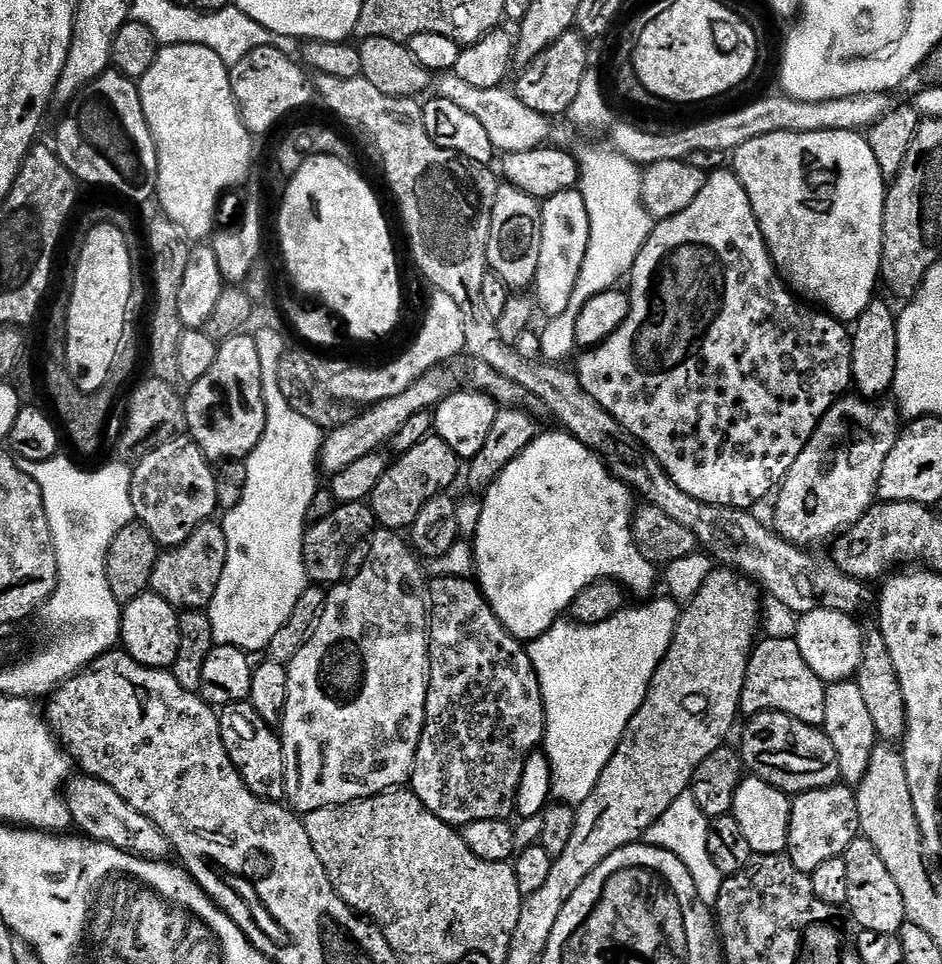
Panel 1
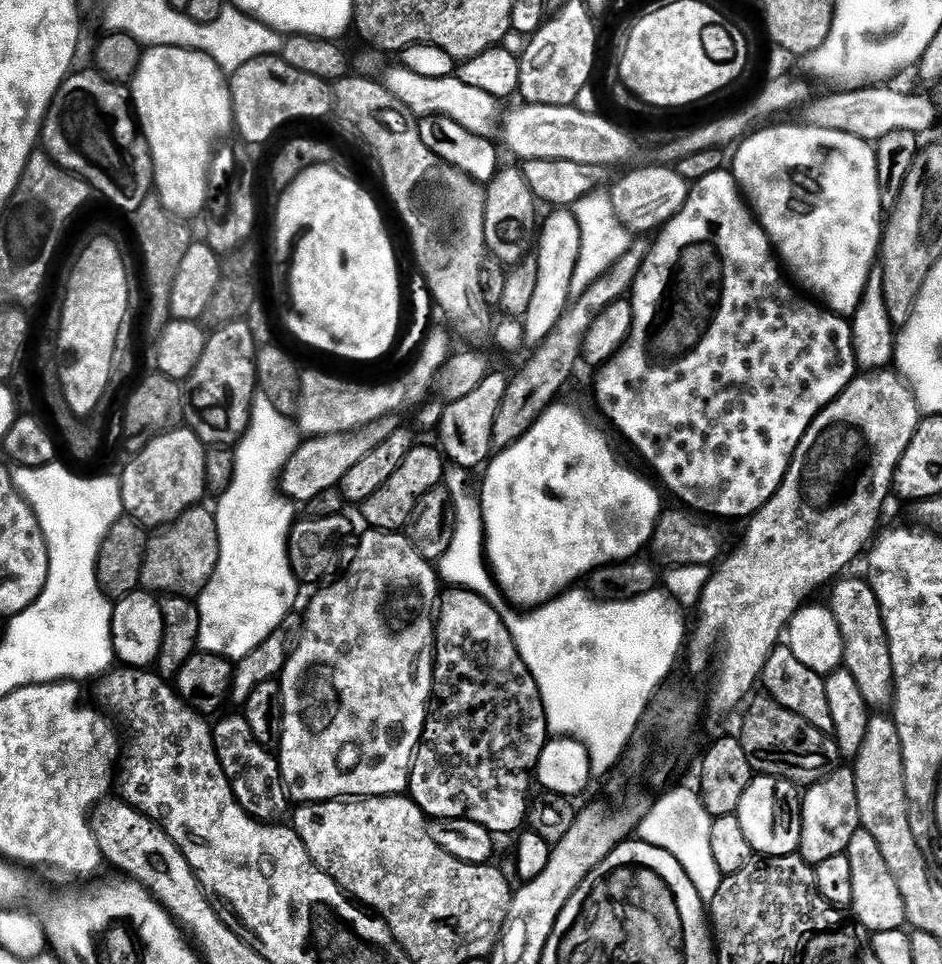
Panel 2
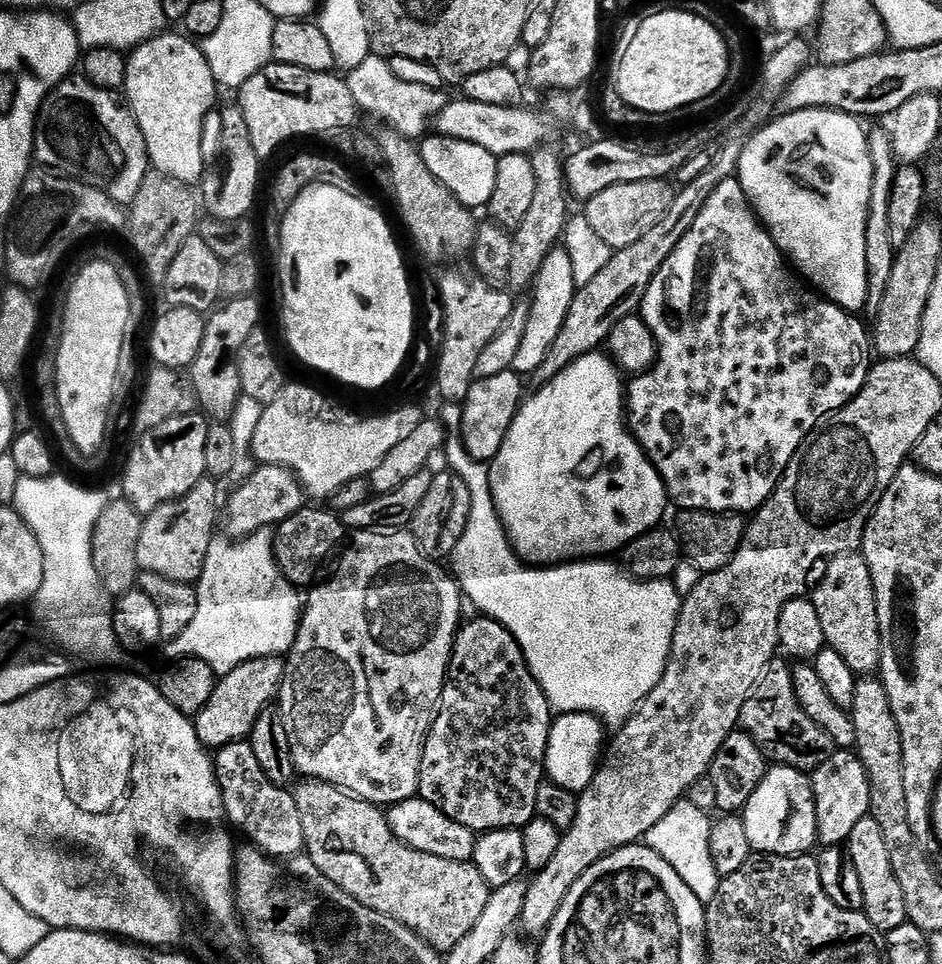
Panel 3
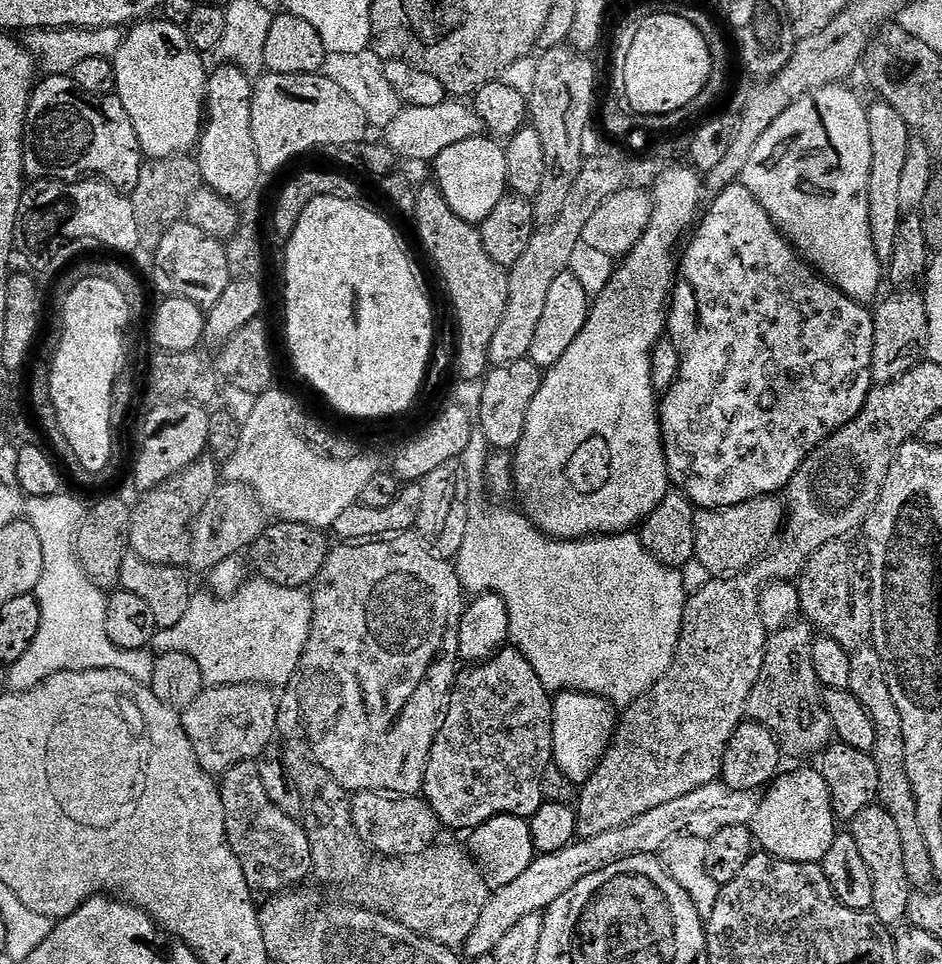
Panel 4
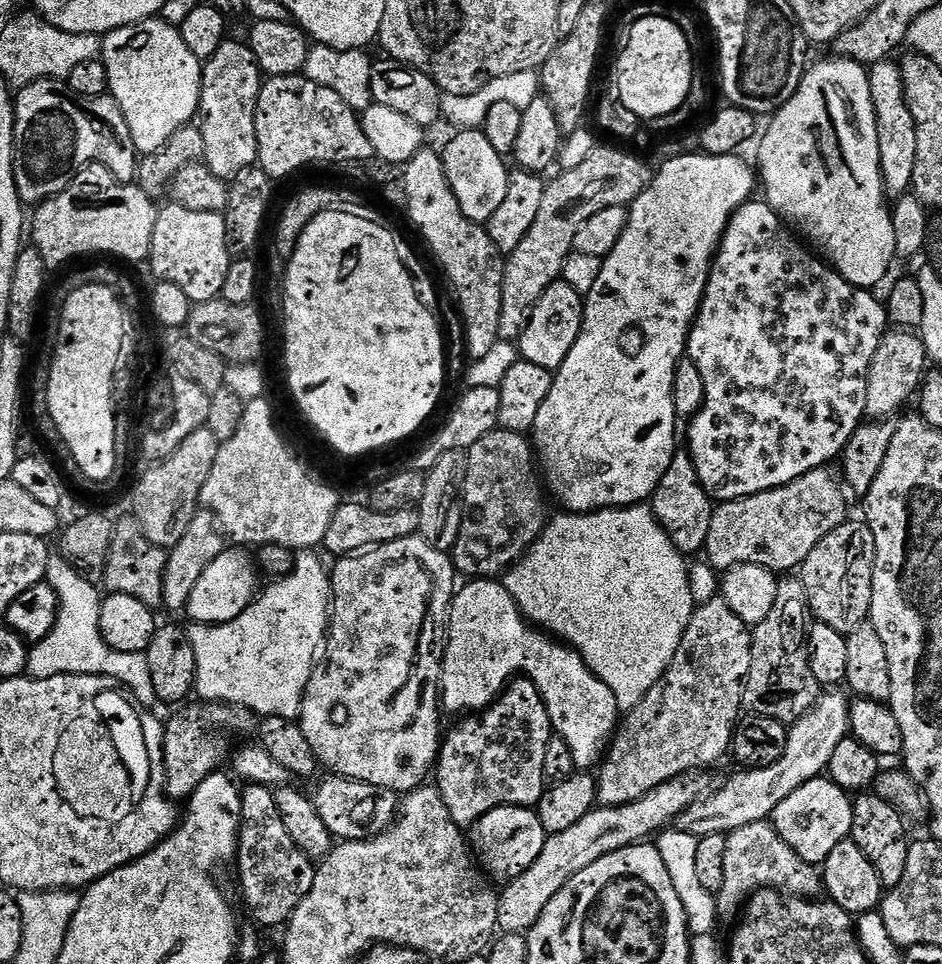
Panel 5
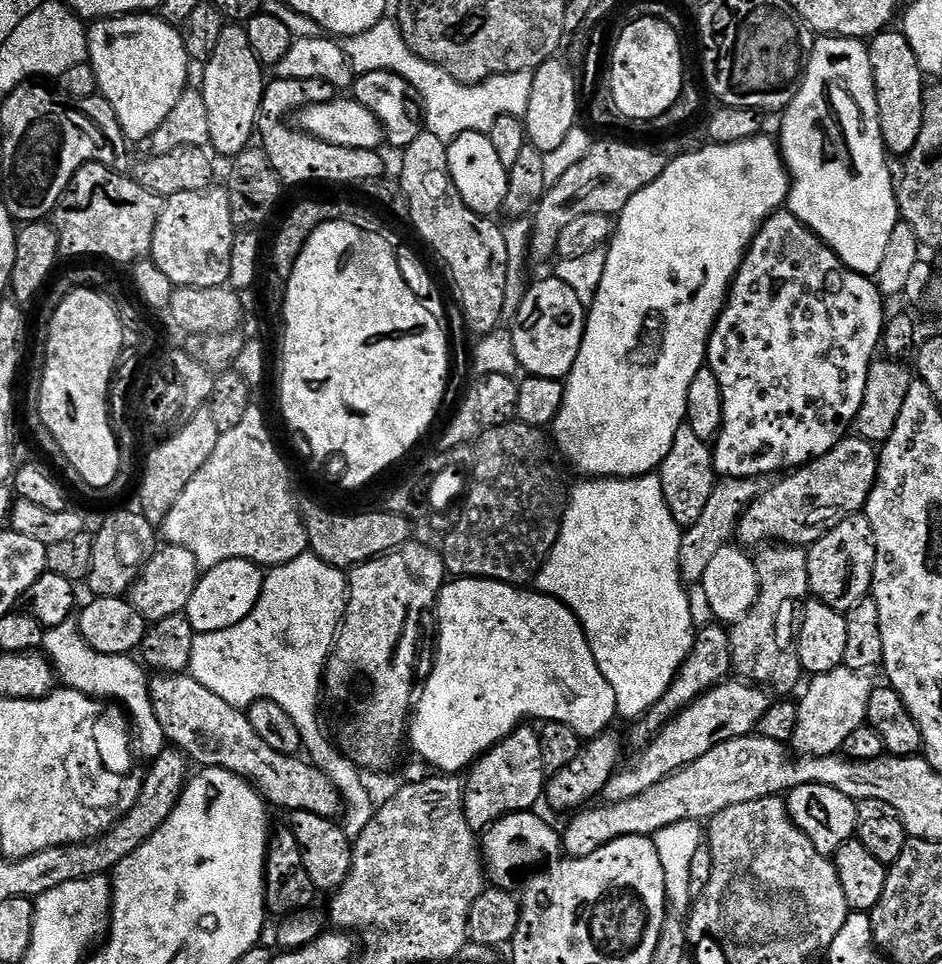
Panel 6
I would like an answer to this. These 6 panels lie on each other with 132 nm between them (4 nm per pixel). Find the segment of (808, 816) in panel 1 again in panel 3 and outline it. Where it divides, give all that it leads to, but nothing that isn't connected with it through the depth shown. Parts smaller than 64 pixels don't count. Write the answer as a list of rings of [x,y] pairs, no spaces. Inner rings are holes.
[[[852,750],[833,751],[822,766],[811,773],[814,790],[814,808],[818,814],[818,830],[816,839],[824,846],[847,845],[850,834],[862,818],[870,815],[870,778],[866,774],[866,766],[862,766],[859,756]]]

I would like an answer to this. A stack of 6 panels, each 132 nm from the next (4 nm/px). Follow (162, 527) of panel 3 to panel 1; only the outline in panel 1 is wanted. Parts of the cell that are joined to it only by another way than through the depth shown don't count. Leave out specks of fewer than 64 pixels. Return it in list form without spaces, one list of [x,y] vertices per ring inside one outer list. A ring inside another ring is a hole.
[[[209,522],[198,526],[178,547],[161,551],[150,588],[177,610],[204,610],[222,582],[222,570],[226,570],[226,534],[219,523]]]

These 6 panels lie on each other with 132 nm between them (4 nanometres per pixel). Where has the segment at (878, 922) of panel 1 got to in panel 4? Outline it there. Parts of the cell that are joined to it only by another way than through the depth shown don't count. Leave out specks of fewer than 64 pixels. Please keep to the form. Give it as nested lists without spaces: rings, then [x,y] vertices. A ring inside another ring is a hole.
[[[879,803],[871,804],[850,821],[850,831],[870,870],[870,878],[874,878],[874,902],[870,909],[872,915],[877,916],[885,926],[899,925],[908,915],[914,885],[906,874],[906,862],[902,858],[902,837],[898,835],[894,818],[890,818],[890,814]]]

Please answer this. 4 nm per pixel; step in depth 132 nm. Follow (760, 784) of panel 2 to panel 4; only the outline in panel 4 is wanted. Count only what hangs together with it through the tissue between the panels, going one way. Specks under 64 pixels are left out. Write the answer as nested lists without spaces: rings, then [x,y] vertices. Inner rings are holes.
[[[818,770],[781,775],[763,793],[756,817],[750,825],[755,843],[769,856],[799,864],[820,864],[838,834],[836,811]]]

